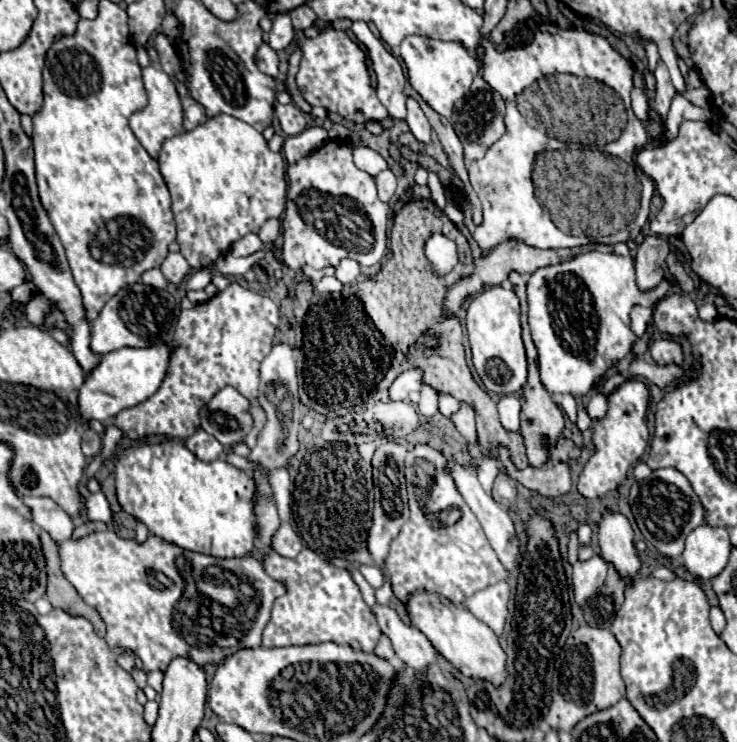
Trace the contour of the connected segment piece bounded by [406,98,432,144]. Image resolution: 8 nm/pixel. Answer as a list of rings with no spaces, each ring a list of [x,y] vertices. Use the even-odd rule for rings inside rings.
[[[408,98],[406,106],[408,106],[408,116],[406,116],[406,120],[408,120],[408,126],[410,126],[412,134],[416,136],[416,140],[430,144],[430,142],[432,142],[432,128],[430,128],[430,124],[428,124],[424,112],[420,110],[418,102],[416,102],[414,98]]]

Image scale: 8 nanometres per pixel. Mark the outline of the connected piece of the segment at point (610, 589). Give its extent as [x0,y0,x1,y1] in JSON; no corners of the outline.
[606,566,626,610]

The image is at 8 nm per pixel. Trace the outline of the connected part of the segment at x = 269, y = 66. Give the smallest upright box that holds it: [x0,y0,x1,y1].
[256,42,278,78]

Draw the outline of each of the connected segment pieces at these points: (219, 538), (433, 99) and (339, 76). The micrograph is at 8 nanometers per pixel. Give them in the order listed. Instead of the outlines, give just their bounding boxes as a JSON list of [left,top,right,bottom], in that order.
[[114,440,254,558],[400,36,478,118],[296,28,388,124]]

